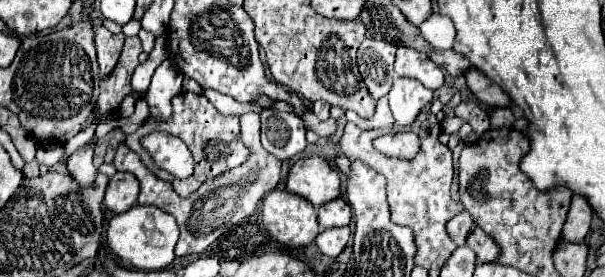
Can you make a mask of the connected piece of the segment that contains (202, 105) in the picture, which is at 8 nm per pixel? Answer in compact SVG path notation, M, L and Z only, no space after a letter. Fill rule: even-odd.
M182 92L180 96L174 96L172 100L172 106L174 106L174 114L172 118L162 124L162 126L150 126L150 124L144 124L140 126L134 134L128 134L126 136L126 144L142 158L142 162L162 180L166 182L172 182L172 188L176 190L178 196L190 196L192 192L196 192L196 188L200 188L200 184L204 184L204 180L208 178L216 178L220 176L222 172L228 172L240 164L244 164L244 160L248 160L250 152L248 148L244 146L244 142L240 140L240 124L238 124L238 116L224 116L220 114L206 96L200 96L200 94L190 94L190 92ZM152 132L168 132L172 136L178 136L180 140L186 142L186 146L190 148L192 156L194 156L194 162L196 162L196 168L194 168L194 174L186 180L178 180L174 178L170 172L158 168L152 160L152 156L148 154L148 150L144 150L144 146L140 144L140 140L146 136L146 134L152 134Z

